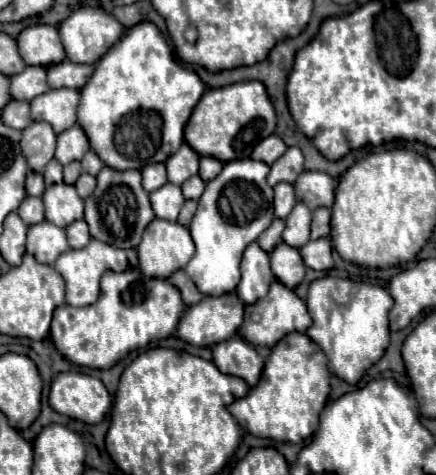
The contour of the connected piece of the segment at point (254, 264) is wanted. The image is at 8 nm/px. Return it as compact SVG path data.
M258 243L248 245L240 269L242 279L240 285L236 287L236 293L242 303L252 305L252 301L258 301L260 297L264 297L264 293L268 293L268 285L274 281L268 253L264 253Z

